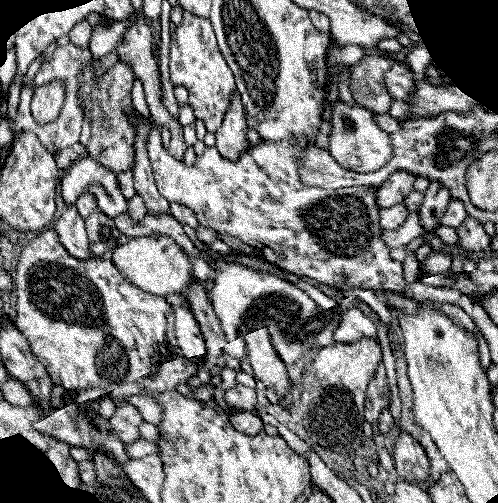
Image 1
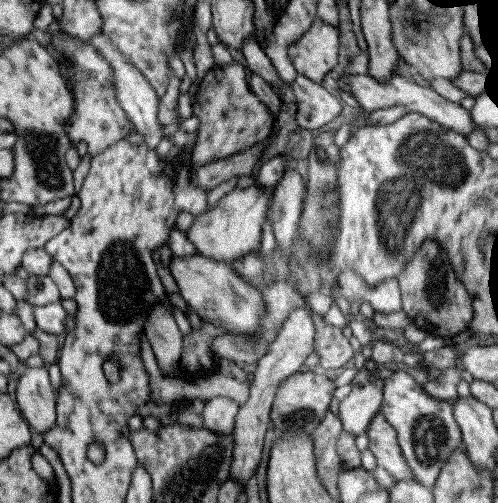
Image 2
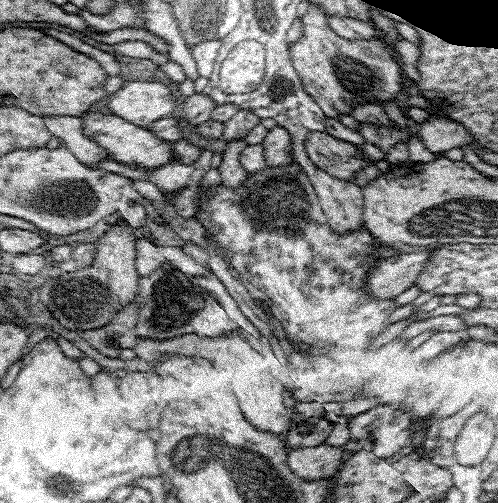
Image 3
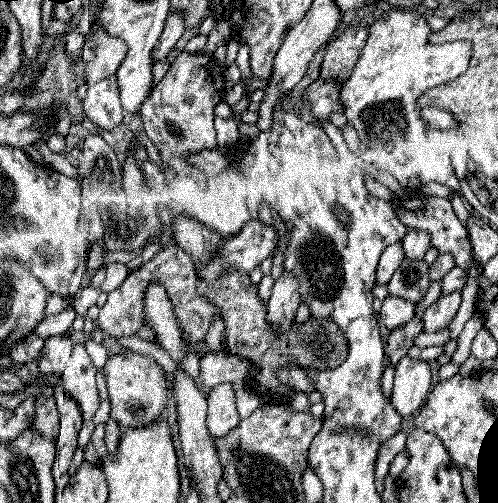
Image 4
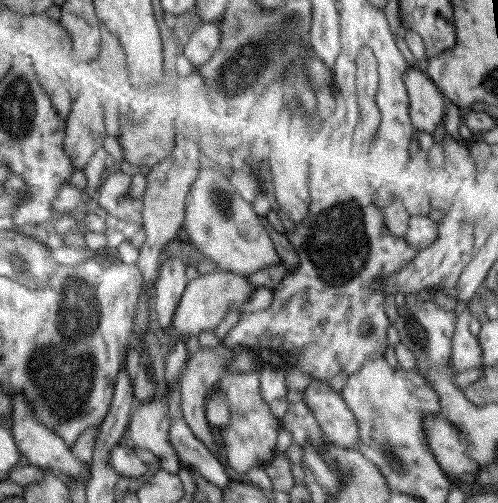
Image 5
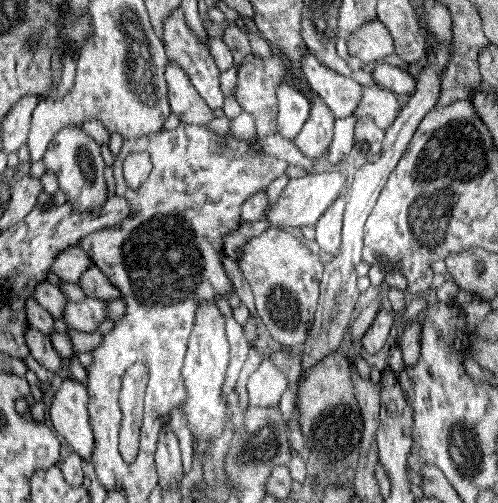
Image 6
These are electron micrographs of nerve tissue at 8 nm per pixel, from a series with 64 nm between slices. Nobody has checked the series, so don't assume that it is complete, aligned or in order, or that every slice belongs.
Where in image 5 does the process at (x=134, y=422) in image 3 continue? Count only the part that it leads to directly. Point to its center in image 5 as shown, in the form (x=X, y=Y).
(x=94, y=223)

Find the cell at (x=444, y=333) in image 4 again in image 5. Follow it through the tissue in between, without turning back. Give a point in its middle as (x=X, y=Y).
(x=436, y=155)

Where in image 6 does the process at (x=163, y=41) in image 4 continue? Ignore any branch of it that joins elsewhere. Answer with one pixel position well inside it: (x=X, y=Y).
(x=340, y=92)

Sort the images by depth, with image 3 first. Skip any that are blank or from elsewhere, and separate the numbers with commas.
3, 1, 6, 5, 2, 4

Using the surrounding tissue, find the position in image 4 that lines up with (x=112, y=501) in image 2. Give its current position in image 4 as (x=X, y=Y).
(x=335, y=489)

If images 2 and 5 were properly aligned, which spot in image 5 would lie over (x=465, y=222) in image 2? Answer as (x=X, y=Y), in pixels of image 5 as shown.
(x=12, y=312)

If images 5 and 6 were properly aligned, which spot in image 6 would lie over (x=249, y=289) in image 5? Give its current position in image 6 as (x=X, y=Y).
(x=254, y=213)

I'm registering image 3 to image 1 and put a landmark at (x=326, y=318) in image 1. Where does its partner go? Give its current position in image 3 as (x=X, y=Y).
(x=164, y=278)

